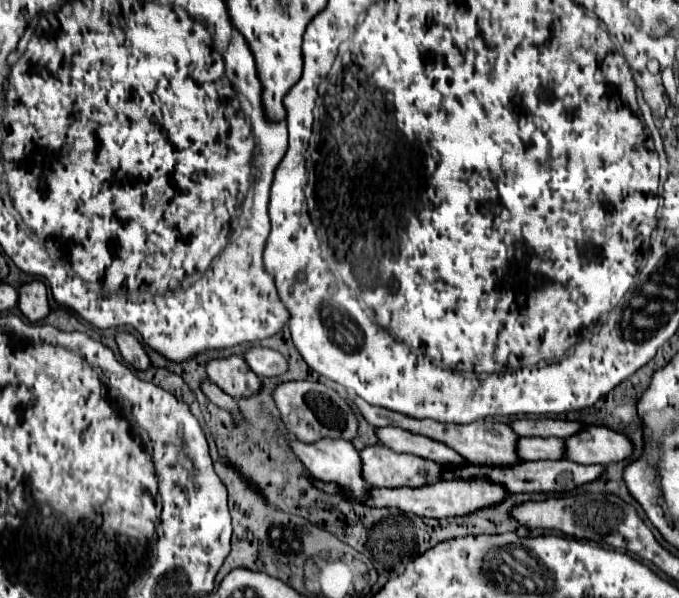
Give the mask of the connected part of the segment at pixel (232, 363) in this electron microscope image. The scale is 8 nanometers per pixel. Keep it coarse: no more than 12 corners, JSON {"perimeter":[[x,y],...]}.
{"perimeter":[[241,357],[211,359],[207,377],[233,399],[261,387]]}

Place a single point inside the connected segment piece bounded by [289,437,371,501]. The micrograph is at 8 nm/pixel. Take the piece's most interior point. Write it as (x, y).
(331, 460)

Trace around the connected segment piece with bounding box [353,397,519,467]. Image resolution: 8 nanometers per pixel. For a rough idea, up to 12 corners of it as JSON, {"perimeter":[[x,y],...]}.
{"perimeter":[[353,403],[373,427],[401,427],[455,449],[473,465],[517,465],[505,423],[443,425]]}

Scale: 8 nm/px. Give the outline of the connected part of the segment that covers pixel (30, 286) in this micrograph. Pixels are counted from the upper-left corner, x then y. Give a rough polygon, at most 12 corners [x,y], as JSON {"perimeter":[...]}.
{"perimeter":[[41,281],[19,287],[21,313],[37,323],[49,315]]}

